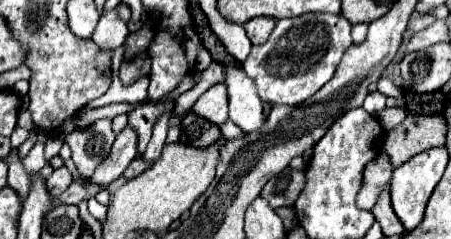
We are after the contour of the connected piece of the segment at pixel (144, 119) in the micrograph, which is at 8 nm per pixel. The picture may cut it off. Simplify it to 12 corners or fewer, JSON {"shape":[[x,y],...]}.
{"shape":[[174,102],[140,104],[128,114],[138,132],[140,154],[152,136],[160,110],[172,112]]}

